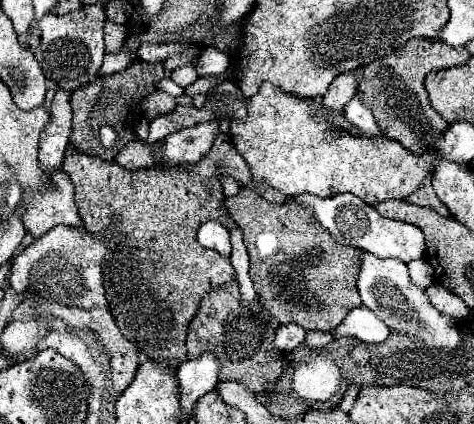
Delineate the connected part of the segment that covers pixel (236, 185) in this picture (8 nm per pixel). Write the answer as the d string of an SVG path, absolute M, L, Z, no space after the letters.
M222 175L220 181L222 182L223 194L226 195L226 197L236 195L238 189L241 189L241 184L233 177Z

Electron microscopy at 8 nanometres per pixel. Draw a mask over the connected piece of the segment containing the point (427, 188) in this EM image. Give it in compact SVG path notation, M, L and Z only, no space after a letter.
M430 177L424 179L424 183L420 185L420 189L418 189L414 195L406 197L406 201L408 201L408 203L414 203L414 205L420 205L420 207L430 207L430 209L434 209L436 213L446 215L446 217L450 215L450 211L446 209L446 205L436 197L436 193L434 193L434 189L432 189L432 183L430 183Z

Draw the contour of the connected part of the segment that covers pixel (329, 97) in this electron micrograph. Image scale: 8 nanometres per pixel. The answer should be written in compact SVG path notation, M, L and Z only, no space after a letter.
M342 73L342 75L338 75L330 83L330 89L324 95L324 99L322 99L324 107L342 113L344 107L346 107L346 103L356 95L356 83L358 81L356 81L354 73Z

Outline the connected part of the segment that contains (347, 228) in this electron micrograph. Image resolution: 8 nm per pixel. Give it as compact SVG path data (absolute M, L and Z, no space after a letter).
M300 193L300 195L294 195L294 201L298 201L300 205L306 205L314 213L318 223L324 229L328 229L328 233L342 245L366 249L366 251L374 253L376 257L396 257L404 263L424 257L424 251L426 251L424 233L416 225L386 219L374 207L370 207L368 203L360 201L358 197L354 197L350 193L342 193L342 195L334 195L334 197L326 197L326 199L320 199L320 197L308 195L308 193Z

